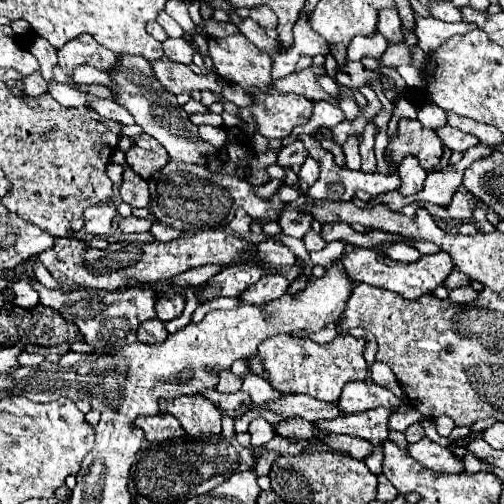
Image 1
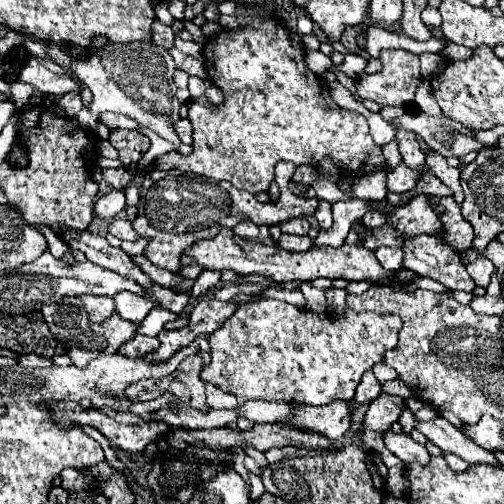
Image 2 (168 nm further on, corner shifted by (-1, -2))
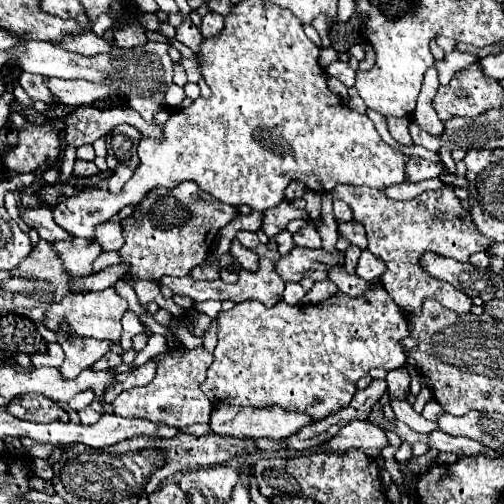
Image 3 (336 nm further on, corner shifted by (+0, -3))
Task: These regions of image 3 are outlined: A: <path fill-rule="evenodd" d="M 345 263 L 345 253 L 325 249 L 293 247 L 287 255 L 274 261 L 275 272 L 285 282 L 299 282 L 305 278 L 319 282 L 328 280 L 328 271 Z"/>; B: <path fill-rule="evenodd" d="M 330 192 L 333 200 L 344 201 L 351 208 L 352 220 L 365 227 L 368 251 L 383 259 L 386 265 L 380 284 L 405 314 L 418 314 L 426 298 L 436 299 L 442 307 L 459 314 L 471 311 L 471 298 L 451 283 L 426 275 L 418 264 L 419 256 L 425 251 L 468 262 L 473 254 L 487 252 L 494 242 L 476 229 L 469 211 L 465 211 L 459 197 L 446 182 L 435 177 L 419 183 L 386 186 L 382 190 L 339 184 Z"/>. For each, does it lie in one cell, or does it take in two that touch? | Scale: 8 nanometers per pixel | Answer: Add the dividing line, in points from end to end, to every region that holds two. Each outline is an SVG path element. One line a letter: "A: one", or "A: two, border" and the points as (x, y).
A: one
B: two, border (448, 187), (424, 190), (414, 197), (405, 200), (390, 198), (381, 191)

